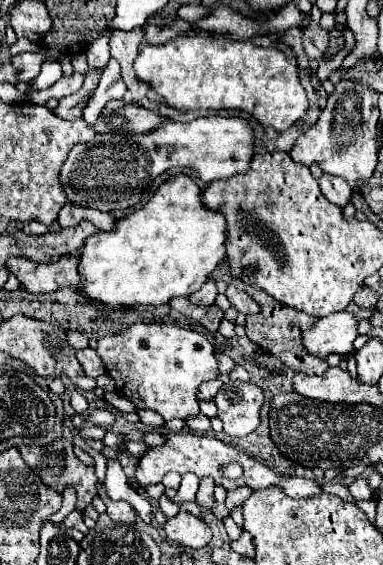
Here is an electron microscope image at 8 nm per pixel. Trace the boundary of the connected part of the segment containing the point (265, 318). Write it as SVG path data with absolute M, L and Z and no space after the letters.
M247 285L245 291L257 301L257 305L261 309L255 315L247 315L247 323L245 323L247 337L251 341L259 343L263 349L269 349L269 353L283 359L289 367L295 369L295 372L307 375L322 375L325 373L329 368L327 361L319 357L309 357L309 353L305 353L305 349L301 349L301 329L309 329L309 325L313 321L317 321L317 317L309 317L309 315L301 313L301 311L289 309L287 305L281 305L279 301L269 297L263 289L257 289L255 285Z

